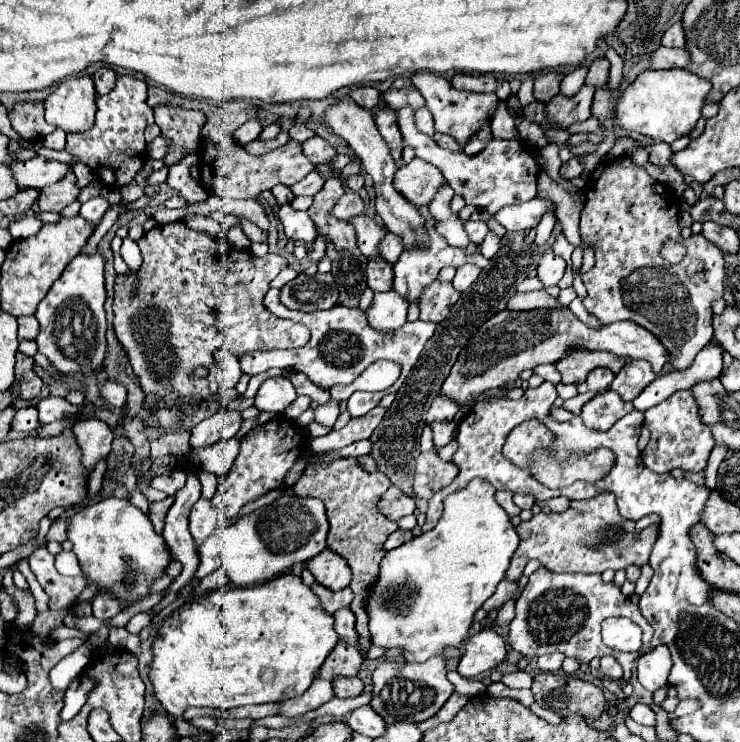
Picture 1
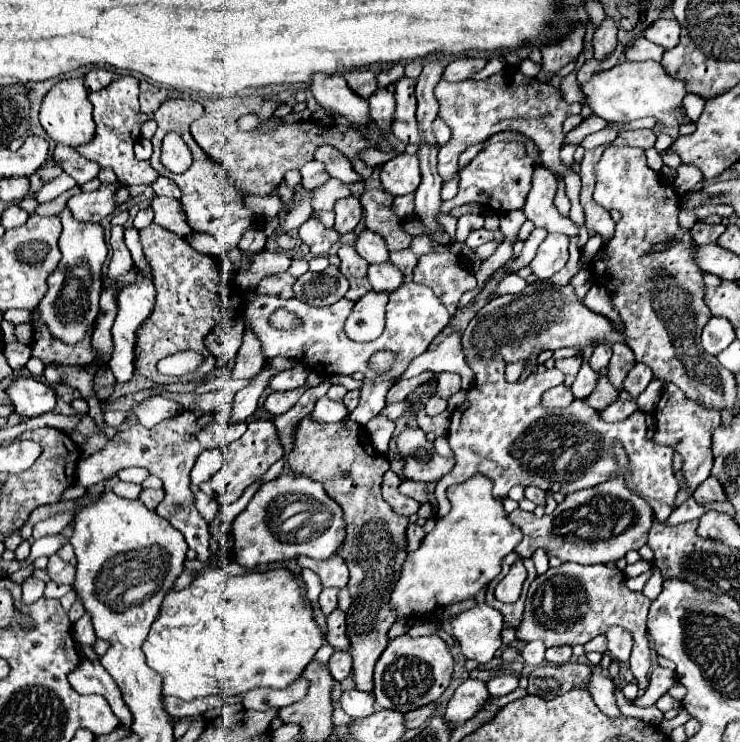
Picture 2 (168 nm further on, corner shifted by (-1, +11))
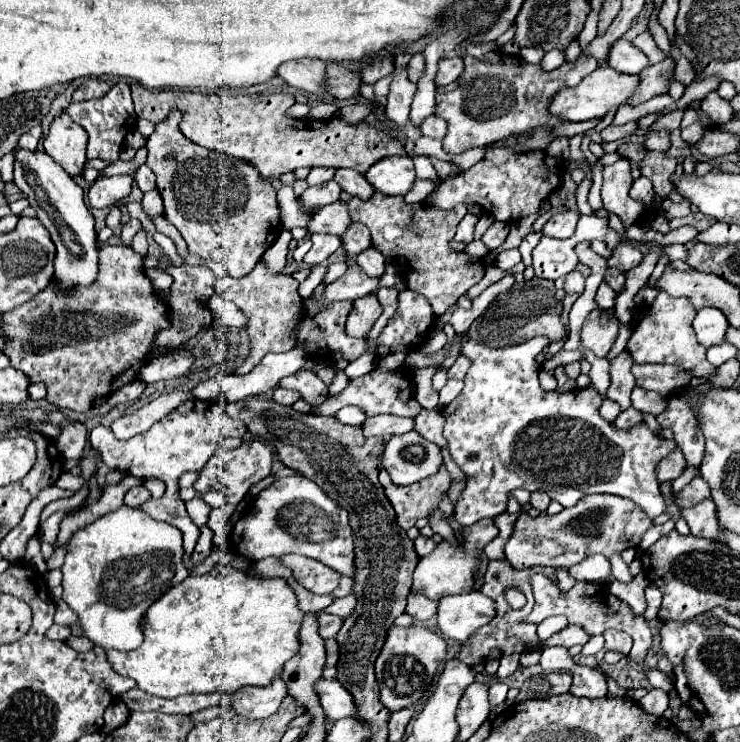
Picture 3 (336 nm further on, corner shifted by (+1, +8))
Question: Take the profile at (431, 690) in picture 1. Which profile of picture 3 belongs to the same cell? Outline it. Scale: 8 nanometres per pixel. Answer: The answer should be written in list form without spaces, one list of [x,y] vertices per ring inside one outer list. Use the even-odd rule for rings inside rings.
[[[392,625],[386,633],[386,641],[376,659],[376,681],[380,687],[380,701],[384,703],[384,707],[388,707],[390,711],[400,711],[420,701],[430,689],[434,673],[438,665],[444,661],[444,657],[446,641],[440,635],[428,631],[422,625]]]

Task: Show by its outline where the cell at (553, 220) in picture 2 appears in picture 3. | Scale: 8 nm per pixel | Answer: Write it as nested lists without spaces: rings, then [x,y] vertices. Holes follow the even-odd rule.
[[[560,213],[560,215],[554,215],[546,225],[544,225],[544,235],[548,237],[556,237],[556,239],[564,239],[564,237],[570,237],[576,229],[576,223],[580,219],[580,213]]]

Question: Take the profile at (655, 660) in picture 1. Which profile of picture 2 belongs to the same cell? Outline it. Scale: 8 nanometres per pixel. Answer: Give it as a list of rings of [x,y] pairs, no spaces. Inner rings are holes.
[[[656,666],[652,670],[652,676],[650,676],[650,682],[648,682],[648,688],[644,692],[642,698],[636,698],[634,704],[636,706],[650,706],[650,704],[656,704],[656,700],[666,694],[670,690],[670,686],[676,682],[674,678],[674,672],[668,670],[668,668],[662,668],[662,666]]]

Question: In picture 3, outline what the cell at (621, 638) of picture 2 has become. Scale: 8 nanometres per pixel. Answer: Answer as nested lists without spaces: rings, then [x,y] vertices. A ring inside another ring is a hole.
[[[608,629],[608,631],[604,631],[604,639],[606,639],[606,649],[614,649],[614,651],[620,651],[624,655],[630,653],[630,647],[632,647],[630,635],[624,635],[622,631]]]

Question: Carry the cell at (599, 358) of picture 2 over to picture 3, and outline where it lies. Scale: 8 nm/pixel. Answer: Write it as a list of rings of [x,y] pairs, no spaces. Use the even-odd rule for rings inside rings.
[[[602,311],[594,321],[586,319],[580,331],[582,347],[594,351],[598,357],[606,357],[618,337],[618,327],[620,321],[608,311]]]

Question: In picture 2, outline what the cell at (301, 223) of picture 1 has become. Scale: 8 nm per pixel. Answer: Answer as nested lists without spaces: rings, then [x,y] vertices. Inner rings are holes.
[[[308,218],[300,228],[298,228],[300,240],[310,246],[312,256],[324,256],[328,254],[330,246],[340,238],[336,230],[324,228],[324,224],[316,218]]]

